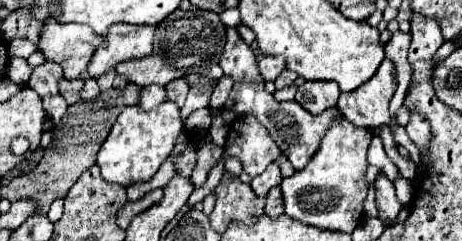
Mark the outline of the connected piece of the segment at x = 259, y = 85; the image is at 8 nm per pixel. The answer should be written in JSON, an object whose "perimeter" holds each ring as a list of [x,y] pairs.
{"perimeter":[[[227,27],[227,41],[225,41],[225,49],[221,53],[219,65],[223,67],[225,75],[231,75],[233,81],[235,81],[233,91],[229,93],[229,99],[227,99],[227,103],[225,103],[223,109],[233,111],[235,115],[245,115],[245,113],[257,115],[259,123],[267,127],[269,135],[279,145],[279,149],[285,153],[285,157],[291,161],[291,165],[297,171],[303,169],[309,163],[309,159],[317,153],[323,135],[331,127],[331,119],[335,121],[335,119],[341,117],[341,113],[337,111],[337,107],[327,109],[321,115],[311,115],[297,101],[287,101],[287,103],[275,101],[273,95],[265,91],[265,79],[259,73],[255,51],[239,37],[239,33],[237,33],[235,27]]]}

